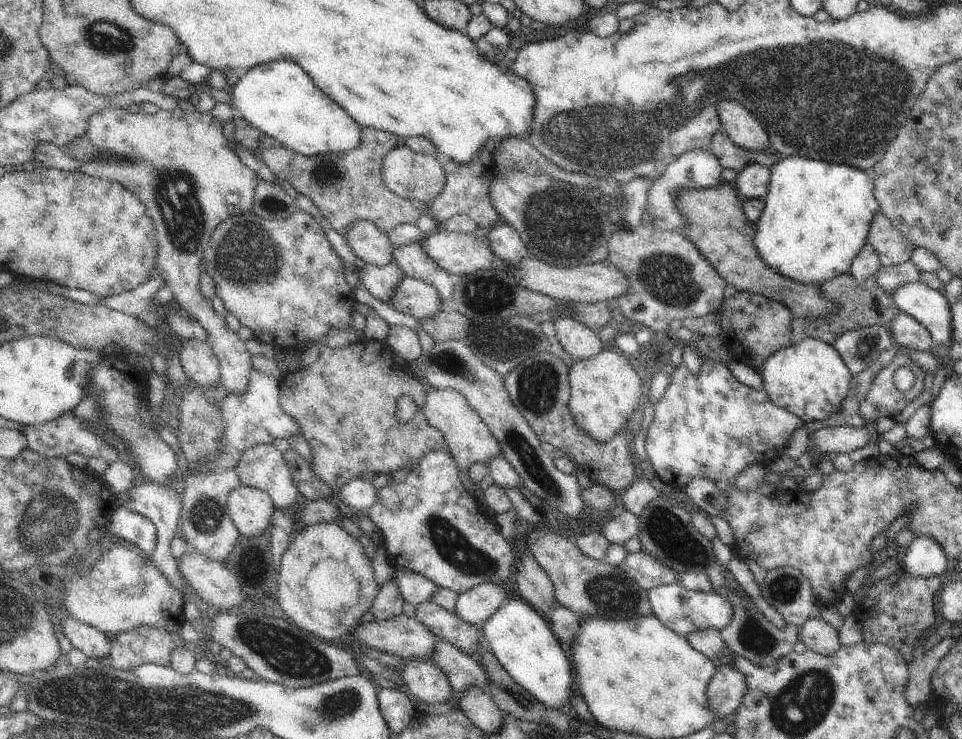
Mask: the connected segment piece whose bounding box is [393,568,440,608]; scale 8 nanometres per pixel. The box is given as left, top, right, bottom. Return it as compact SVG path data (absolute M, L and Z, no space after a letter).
M407 568L396 569L393 576L404 602L412 604L414 608L425 602L430 602L434 594L440 590L438 584Z

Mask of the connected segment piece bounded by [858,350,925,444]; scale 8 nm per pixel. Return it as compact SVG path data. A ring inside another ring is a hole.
M904 351L896 352L892 362L882 368L875 376L866 398L858 408L858 414L866 420L866 428L870 430L870 442L878 444L883 440L883 436L878 432L879 417L885 416L896 418L896 416L912 402L916 396L920 396L921 389L924 388L925 372L914 364L905 355ZM900 367L908 367L915 374L915 383L908 391L901 392L894 384L893 375Z

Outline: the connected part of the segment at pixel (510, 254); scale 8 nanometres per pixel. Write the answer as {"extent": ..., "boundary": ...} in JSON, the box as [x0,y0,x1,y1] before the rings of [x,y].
{"extent":[488,220,529,268],"boundary":[[[502,220],[496,222],[488,233],[490,247],[498,260],[506,262],[510,268],[516,268],[522,258],[529,256],[528,248],[515,228]]]}

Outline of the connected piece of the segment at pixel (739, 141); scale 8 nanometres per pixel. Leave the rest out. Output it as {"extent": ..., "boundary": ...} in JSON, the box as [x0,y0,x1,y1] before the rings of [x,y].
{"extent":[718,100,771,151],"boundary":[[[722,100],[718,104],[719,123],[730,140],[739,147],[752,151],[770,151],[771,144],[760,121],[737,100]]]}

